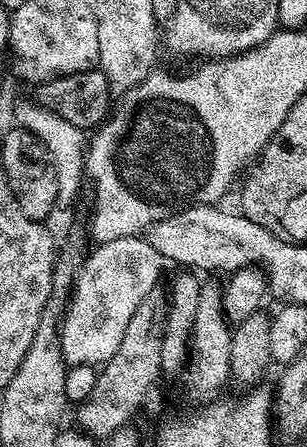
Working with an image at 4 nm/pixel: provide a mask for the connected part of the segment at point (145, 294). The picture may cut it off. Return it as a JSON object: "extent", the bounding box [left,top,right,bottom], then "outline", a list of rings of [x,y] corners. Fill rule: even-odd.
{"extent":[59,236,163,366],"outline":[[[141,236],[115,238],[106,244],[97,244],[94,249],[90,256],[84,257],[59,321],[61,352],[69,366],[101,366],[111,359],[115,350],[119,350],[119,342],[123,342],[123,330],[127,330],[131,314],[135,314],[139,302],[154,295],[153,287],[161,276],[163,258]]]}

